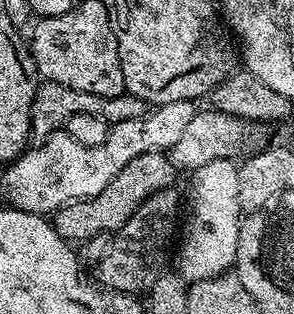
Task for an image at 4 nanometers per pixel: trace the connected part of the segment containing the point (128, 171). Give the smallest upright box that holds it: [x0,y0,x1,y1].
[54,151,174,241]

